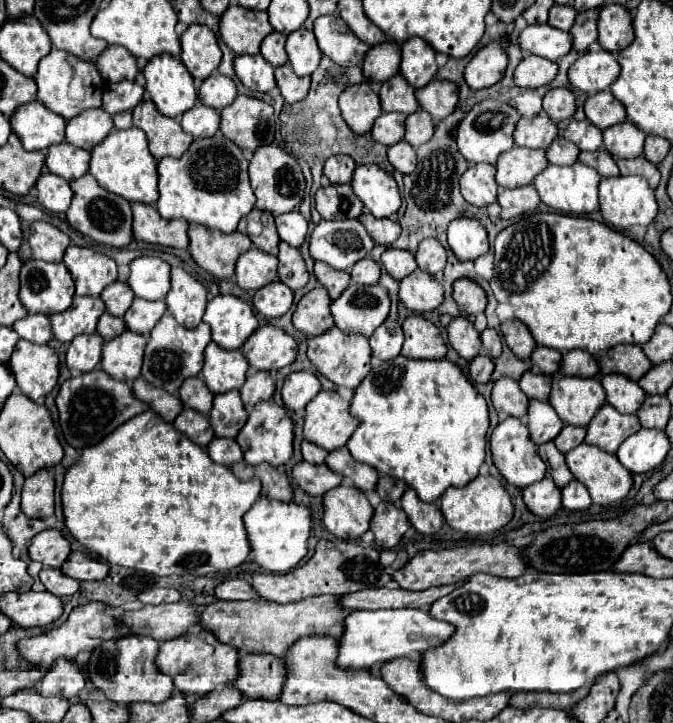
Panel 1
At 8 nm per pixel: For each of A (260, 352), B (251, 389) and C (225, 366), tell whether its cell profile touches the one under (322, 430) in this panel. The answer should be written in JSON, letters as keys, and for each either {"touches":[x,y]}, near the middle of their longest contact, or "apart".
{"A":"apart","B":"apart","C":"apart"}

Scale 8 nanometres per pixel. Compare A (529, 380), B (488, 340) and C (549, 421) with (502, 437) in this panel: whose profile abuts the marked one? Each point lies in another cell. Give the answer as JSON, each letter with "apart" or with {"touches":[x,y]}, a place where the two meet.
{"A":"apart","B":"apart","C":{"touches":[529,433]}}

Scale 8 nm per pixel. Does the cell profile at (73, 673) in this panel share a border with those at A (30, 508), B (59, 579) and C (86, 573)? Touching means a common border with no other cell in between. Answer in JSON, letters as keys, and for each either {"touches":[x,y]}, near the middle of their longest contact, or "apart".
{"A":"apart","B":"apart","C":"apart"}

